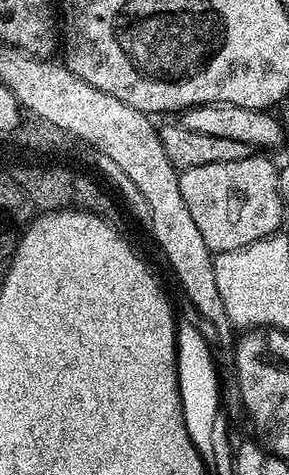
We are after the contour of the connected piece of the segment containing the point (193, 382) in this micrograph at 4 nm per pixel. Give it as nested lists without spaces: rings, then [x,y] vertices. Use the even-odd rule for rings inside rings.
[[[179,321],[176,330],[176,374],[179,376],[179,396],[182,400],[183,420],[191,442],[202,456],[216,450],[214,434],[221,415],[220,379],[207,337],[190,322]]]

